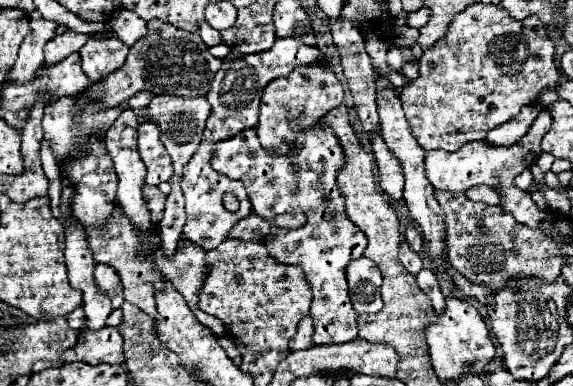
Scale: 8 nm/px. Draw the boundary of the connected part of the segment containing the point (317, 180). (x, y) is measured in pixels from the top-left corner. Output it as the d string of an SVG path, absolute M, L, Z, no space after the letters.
M325 121L297 131L297 141L285 155L273 155L261 147L255 129L245 129L239 135L217 143L217 149L213 149L213 169L243 181L255 213L267 219L289 209L301 209L305 213L307 223L303 227L273 229L265 245L275 261L303 269L313 291L309 315L315 327L315 345L347 343L357 339L357 313L351 307L345 267L349 261L363 257L367 237L345 215L345 197L337 187L337 173L343 167L345 155L341 143Z

